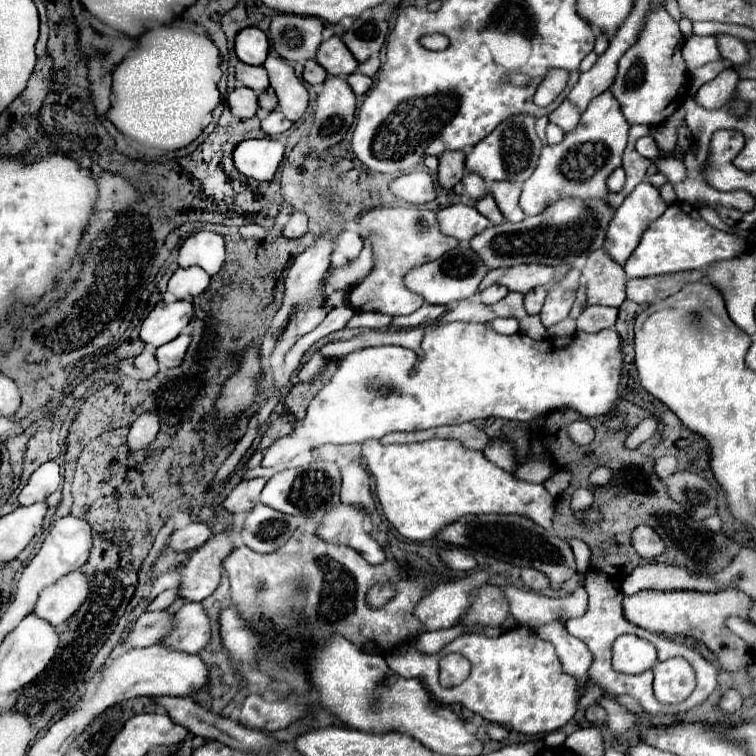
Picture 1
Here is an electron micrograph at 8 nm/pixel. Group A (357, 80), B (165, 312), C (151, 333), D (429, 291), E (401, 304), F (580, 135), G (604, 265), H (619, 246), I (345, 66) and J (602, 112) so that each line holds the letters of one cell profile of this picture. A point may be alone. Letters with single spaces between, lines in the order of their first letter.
A
B C
D
E
F J
G
H
I

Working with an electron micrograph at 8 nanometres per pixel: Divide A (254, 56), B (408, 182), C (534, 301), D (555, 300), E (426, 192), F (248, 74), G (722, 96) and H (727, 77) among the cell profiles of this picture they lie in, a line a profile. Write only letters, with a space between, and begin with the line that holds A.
A
B E
C
D
F
G H

